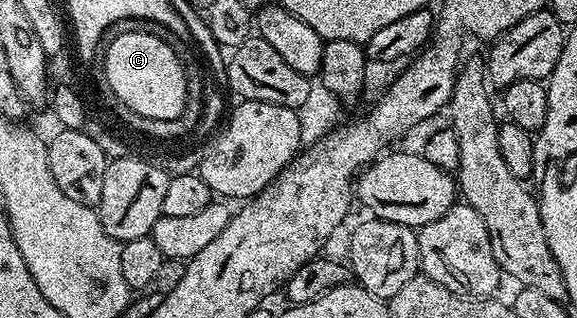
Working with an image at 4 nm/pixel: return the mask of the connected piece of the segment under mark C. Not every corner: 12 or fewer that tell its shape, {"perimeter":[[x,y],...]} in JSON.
{"perimeter":[[123,34],[105,86],[144,118],[180,117],[185,69],[159,38]]}

